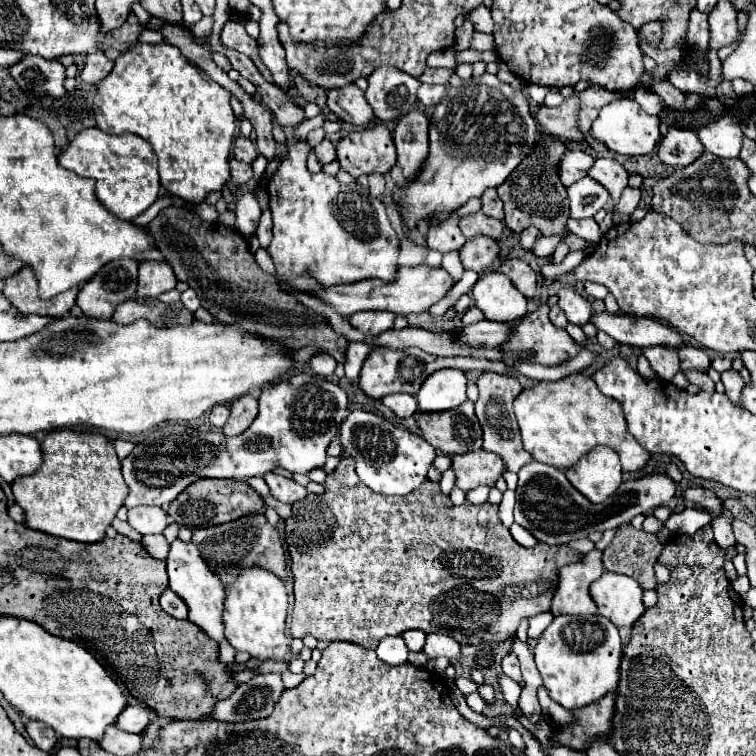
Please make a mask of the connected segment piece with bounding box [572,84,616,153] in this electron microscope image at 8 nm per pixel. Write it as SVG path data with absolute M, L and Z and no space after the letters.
M590 84L586 90L582 92L574 92L574 98L580 98L580 114L578 114L578 126L580 132L584 134L588 144L598 153L605 153L608 149L602 142L592 138L590 134L590 124L598 116L602 106L612 102L616 96L612 92L606 92L604 88L600 90L600 86Z

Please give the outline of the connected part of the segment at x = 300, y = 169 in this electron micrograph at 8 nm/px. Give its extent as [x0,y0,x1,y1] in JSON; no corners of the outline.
[268,144,400,286]

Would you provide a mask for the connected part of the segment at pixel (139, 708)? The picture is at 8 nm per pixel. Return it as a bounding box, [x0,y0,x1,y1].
[116,704,150,734]

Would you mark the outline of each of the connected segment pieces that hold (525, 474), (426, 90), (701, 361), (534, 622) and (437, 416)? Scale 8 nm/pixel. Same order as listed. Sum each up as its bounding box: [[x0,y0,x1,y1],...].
[[514,462,676,544],[418,84,446,106],[678,344,712,372],[528,612,552,640],[418,400,482,456]]

